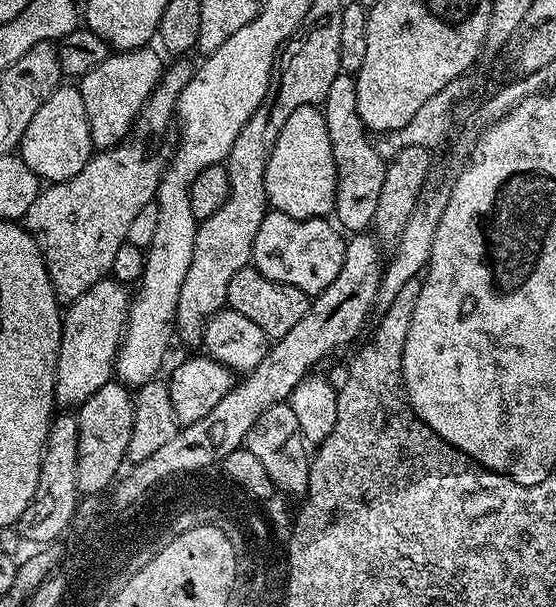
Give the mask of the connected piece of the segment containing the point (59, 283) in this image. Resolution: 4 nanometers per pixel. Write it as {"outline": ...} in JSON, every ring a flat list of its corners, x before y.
{"outline":[[173,60,164,67,161,79,149,94,145,106,137,113,129,135,117,146,111,146,94,153,87,164,83,164,83,172,71,176,71,180,63,180,38,189,35,200,31,200,31,208,27,208,23,219,26,230,32,234,45,255,47,272,51,276,51,284,55,288,58,299,62,303,74,302,87,288,94,286,101,278,112,271,115,264,115,252,127,240,127,228,131,228,135,215,147,204,154,201,161,177,165,174,166,155,153,154,153,142,161,142,169,134,169,125,174,125,177,113,177,97,187,88,194,67,188,66,185,60]]}

